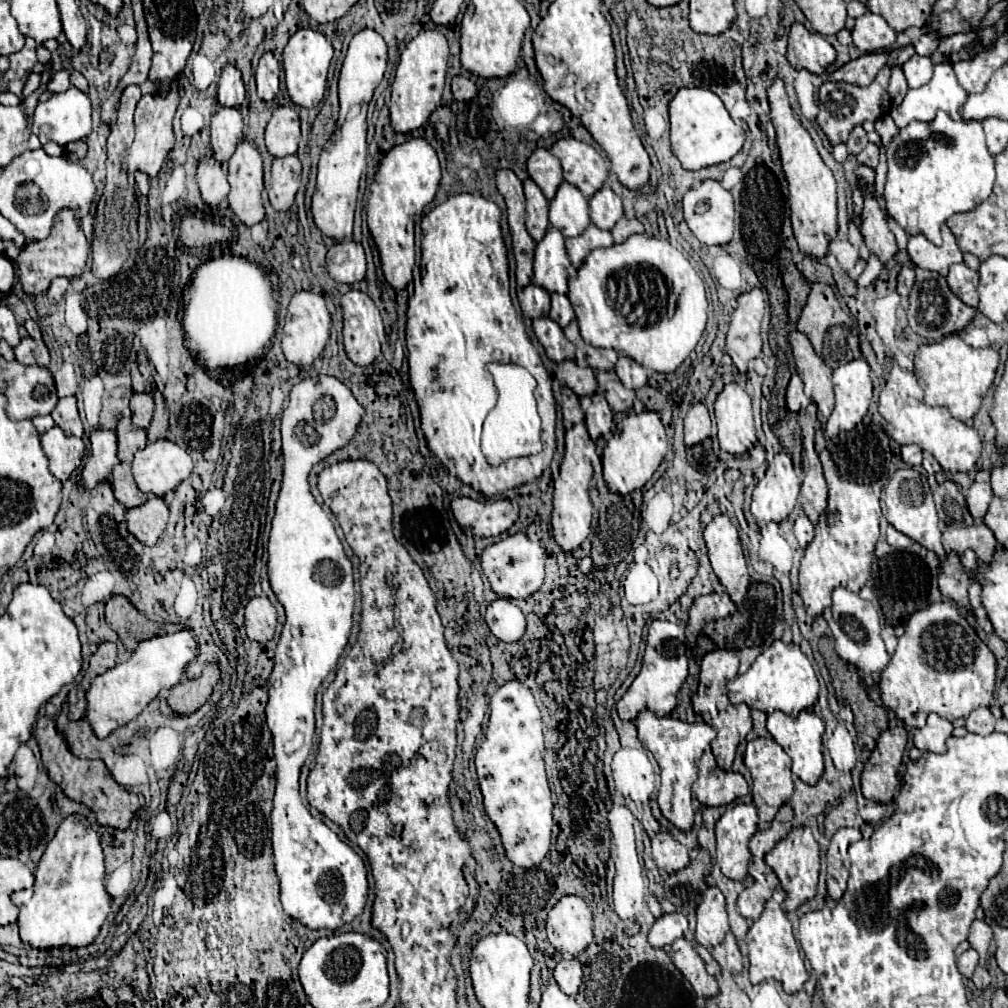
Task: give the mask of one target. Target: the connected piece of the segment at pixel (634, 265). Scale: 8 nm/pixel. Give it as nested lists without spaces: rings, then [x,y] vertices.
[[[632,235],[620,245],[606,249],[594,249],[578,269],[578,275],[570,279],[568,299],[576,311],[580,323],[580,335],[592,347],[614,349],[626,357],[632,357],[636,363],[658,373],[672,373],[680,363],[694,351],[704,327],[706,327],[706,291],[704,283],[690,265],[690,261],[674,249],[668,241]]]

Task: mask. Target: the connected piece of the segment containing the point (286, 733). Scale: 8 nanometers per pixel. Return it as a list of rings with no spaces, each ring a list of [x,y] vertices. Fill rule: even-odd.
[[[318,375],[308,377],[296,383],[290,391],[290,403],[282,413],[282,457],[284,457],[284,479],[282,489],[276,501],[276,515],[272,521],[270,541],[268,541],[268,577],[276,599],[286,609],[286,623],[276,647],[274,671],[268,681],[270,699],[266,705],[266,723],[274,737],[274,757],[276,757],[276,795],[274,809],[271,812],[271,842],[274,847],[274,863],[280,879],[280,903],[294,921],[306,925],[308,929],[338,929],[344,923],[350,923],[356,915],[362,913],[368,897],[368,881],[364,861],[344,843],[338,835],[328,829],[322,821],[314,819],[310,811],[302,805],[298,793],[298,777],[304,767],[312,745],[314,745],[314,697],[320,683],[336,667],[352,629],[352,611],[354,611],[355,589],[352,563],[344,553],[344,547],[334,531],[330,517],[322,511],[316,499],[310,493],[308,473],[312,467],[330,457],[334,451],[348,445],[364,409],[356,401],[354,393],[340,383],[336,377]]]

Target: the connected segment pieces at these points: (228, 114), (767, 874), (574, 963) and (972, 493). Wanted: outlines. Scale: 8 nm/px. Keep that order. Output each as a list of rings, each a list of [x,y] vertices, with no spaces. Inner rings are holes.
[[[222,107],[216,115],[212,115],[212,151],[218,163],[230,161],[234,155],[234,147],[242,141],[242,115],[238,109]]]
[[[754,855],[748,867],[748,873],[752,877],[752,883],[738,895],[736,909],[744,919],[756,921],[764,909],[764,901],[772,897],[772,891],[778,887],[778,877],[764,863],[764,857],[756,859]]]
[[[576,957],[562,959],[554,969],[554,979],[566,995],[576,995],[582,983],[582,965]]]
[[[974,483],[968,493],[966,493],[966,503],[968,503],[968,509],[972,513],[972,517],[976,521],[982,521],[986,511],[988,511],[988,505],[992,501],[994,493],[990,489],[990,483]]]

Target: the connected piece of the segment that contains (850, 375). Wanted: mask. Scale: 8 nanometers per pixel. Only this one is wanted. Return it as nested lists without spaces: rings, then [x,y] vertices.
[[[864,359],[840,365],[832,379],[836,407],[826,423],[826,437],[834,437],[840,431],[850,431],[862,423],[872,399],[870,367]]]

